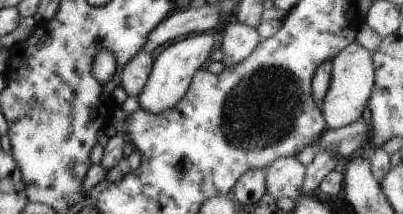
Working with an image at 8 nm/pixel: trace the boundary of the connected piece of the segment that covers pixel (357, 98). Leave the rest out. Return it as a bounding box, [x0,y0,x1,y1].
[320,40,375,129]

